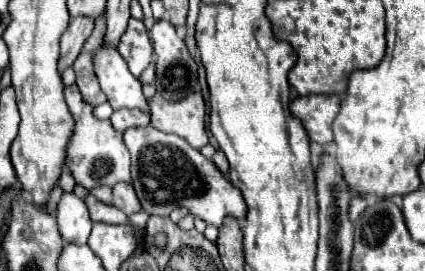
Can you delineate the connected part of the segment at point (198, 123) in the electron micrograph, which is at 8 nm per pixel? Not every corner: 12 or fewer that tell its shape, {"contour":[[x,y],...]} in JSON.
{"contour":[[198,92],[180,102],[150,100],[154,128],[196,150],[208,144],[206,106]]}

